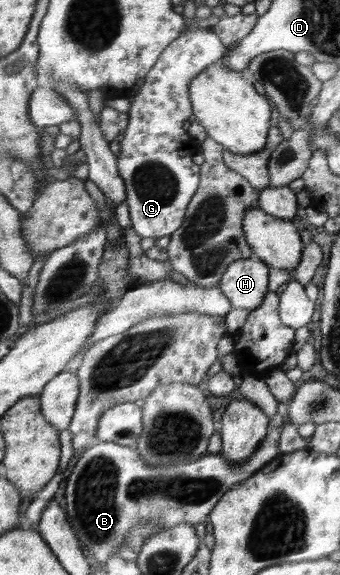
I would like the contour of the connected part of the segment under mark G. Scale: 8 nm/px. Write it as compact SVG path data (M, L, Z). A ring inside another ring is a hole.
M194 28L182 33L165 48L164 54L153 64L146 75L145 83L139 87L129 108L129 123L125 128L124 139L119 143L120 154L117 156L119 175L125 182L126 204L130 210L132 229L141 238L162 238L171 236L184 221L192 196L198 190L198 164L192 162L192 156L200 151L201 143L184 130L186 120L193 114L189 99L191 80L209 64L222 59L228 48L220 37L211 29Z

